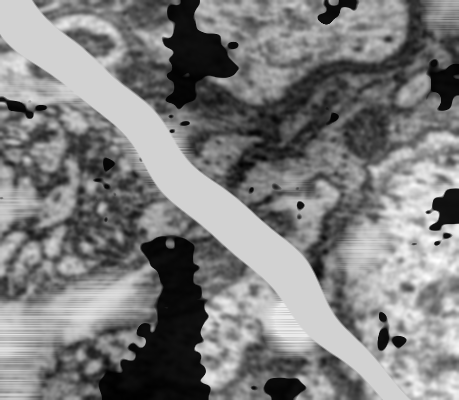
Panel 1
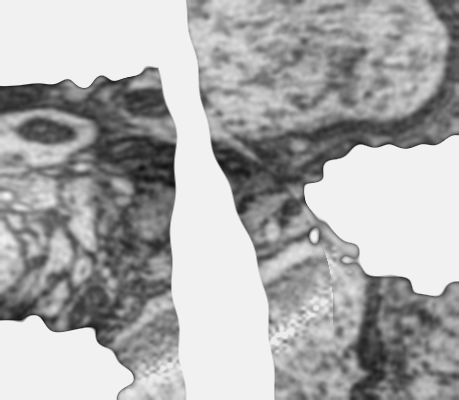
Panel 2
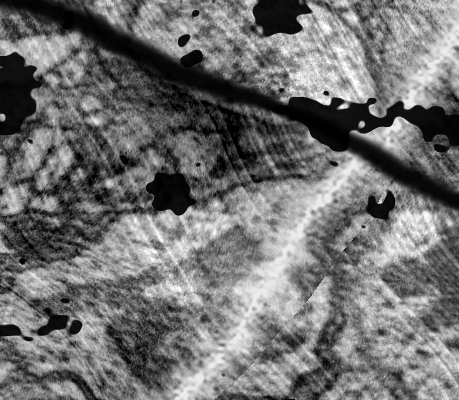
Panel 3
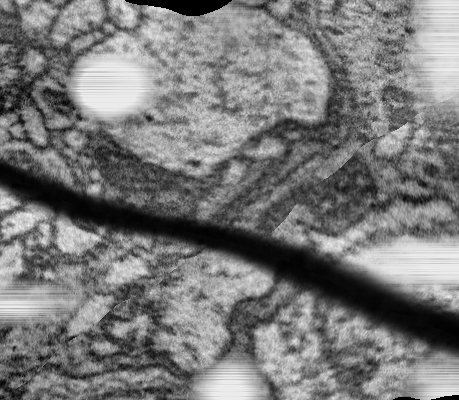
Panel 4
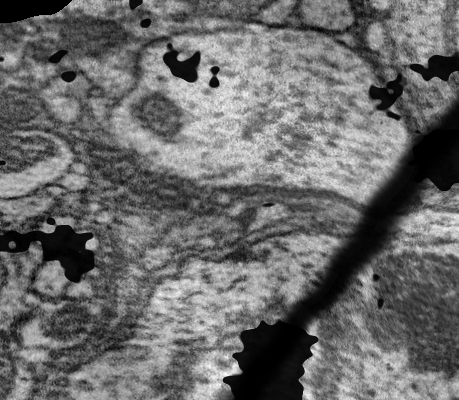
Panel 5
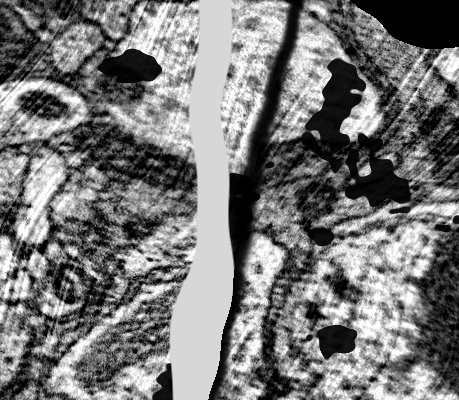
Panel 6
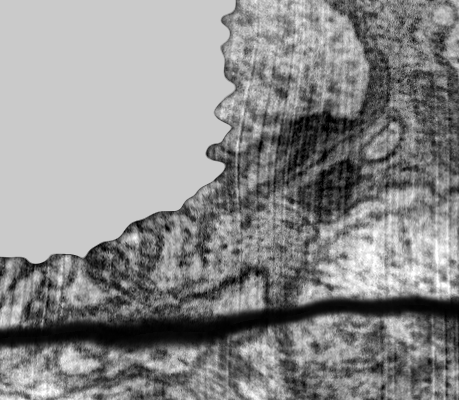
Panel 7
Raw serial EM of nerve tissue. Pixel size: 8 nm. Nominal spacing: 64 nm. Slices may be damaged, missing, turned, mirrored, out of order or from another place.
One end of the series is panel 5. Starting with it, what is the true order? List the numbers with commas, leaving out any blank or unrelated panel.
5, 3, 2, 6, 1, 7, 4

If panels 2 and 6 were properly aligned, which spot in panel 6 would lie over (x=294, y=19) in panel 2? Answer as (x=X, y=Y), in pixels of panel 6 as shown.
(x=268, y=50)

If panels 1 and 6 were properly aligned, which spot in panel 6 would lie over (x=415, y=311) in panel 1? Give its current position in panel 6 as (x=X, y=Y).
(x=372, y=374)

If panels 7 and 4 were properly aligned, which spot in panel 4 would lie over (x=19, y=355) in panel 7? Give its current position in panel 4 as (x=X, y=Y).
(x=18, y=363)

